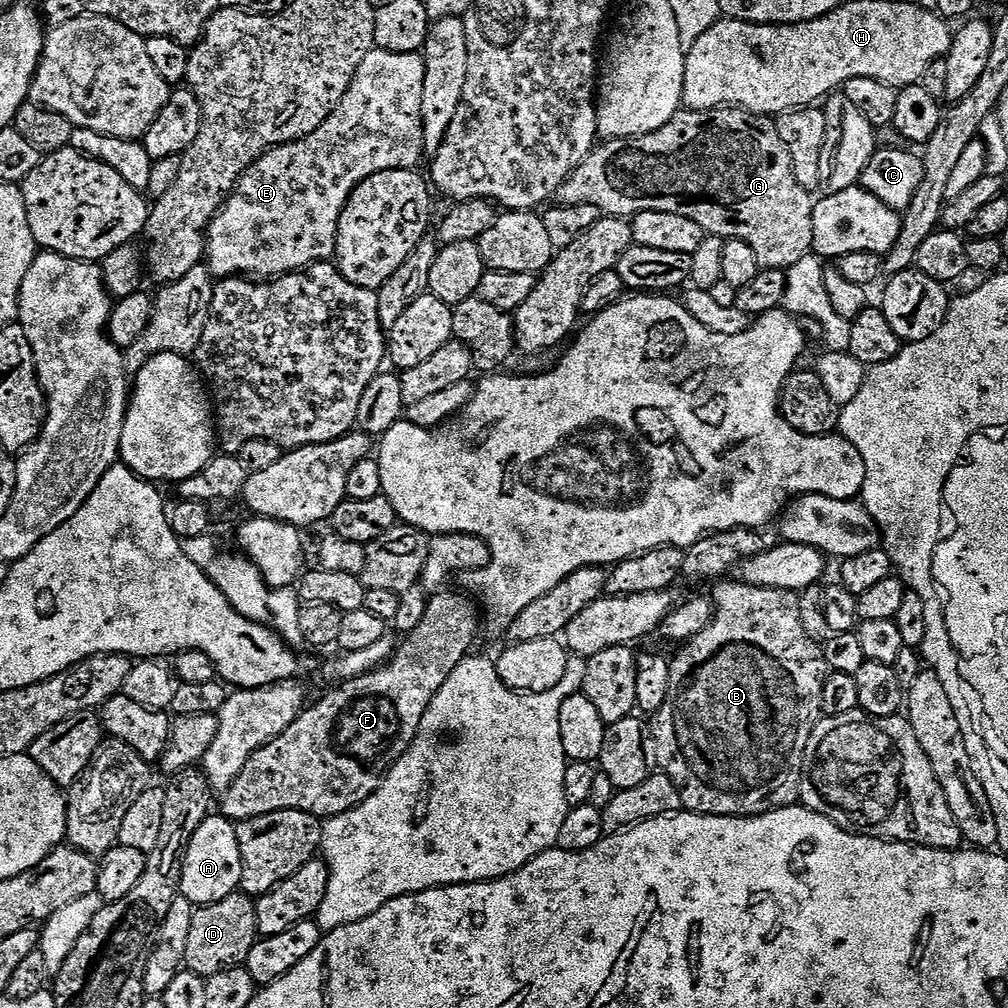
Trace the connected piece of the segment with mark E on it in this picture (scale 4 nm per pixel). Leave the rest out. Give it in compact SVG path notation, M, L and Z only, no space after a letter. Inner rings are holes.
M376 48L363 53L344 97L314 134L269 148L240 175L235 190L212 219L206 233L206 263L213 277L247 274L252 278L275 278L310 264L331 261L336 255L338 221L355 188L379 172L417 167L421 153L412 152L412 147L418 144L425 82L426 66L420 52L398 54Z

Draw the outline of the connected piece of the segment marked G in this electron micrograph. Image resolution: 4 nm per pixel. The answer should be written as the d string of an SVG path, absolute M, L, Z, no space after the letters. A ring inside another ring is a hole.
M725 106L709 112L681 110L668 122L646 134L627 140L597 143L592 152L568 175L558 189L562 204L598 206L604 216L631 218L640 212L682 214L690 222L698 222L705 234L727 240L741 240L754 250L761 269L787 270L794 262L809 255L812 248L813 197L794 178L794 166L782 138L778 138L776 122L770 116L756 116L742 108Z

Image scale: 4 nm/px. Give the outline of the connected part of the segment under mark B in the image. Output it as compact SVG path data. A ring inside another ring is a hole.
M743 579L728 580L710 592L714 605L712 621L697 636L683 645L676 657L671 657L668 665L670 686L666 702L654 713L650 720L650 740L654 745L654 764L659 771L678 786L683 811L697 812L700 816L761 816L779 808L790 808L800 804L800 783L804 773L806 742L810 742L812 727L821 719L820 698L824 695L824 680L820 672L825 671L821 649L817 641L809 638L800 618L800 598L795 592L763 588L745 584Z

